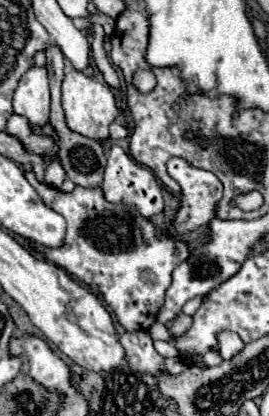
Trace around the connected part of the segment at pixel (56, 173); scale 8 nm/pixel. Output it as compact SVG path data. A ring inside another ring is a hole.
M54 157L54 163L46 169L46 183L52 187L60 187L64 179L66 179L66 173L64 173L58 157Z

